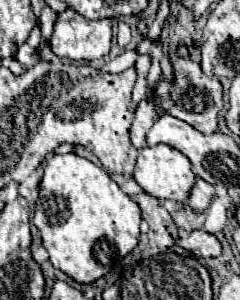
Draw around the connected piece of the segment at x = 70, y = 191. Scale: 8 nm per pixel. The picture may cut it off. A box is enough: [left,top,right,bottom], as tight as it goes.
[33,154,139,284]

